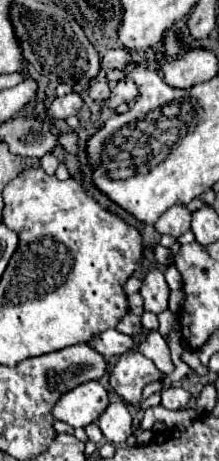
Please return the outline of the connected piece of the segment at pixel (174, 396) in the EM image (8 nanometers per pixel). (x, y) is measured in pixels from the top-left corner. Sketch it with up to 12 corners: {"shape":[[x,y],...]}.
{"shape":[[182,387],[162,391],[162,407],[188,409],[192,395]]}

